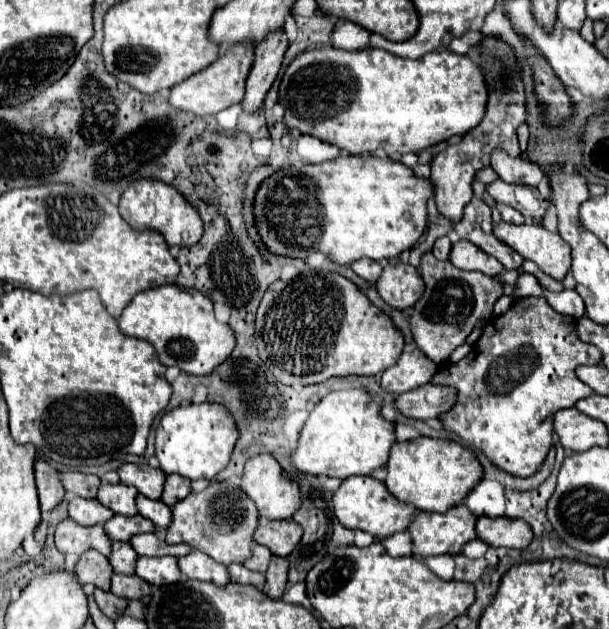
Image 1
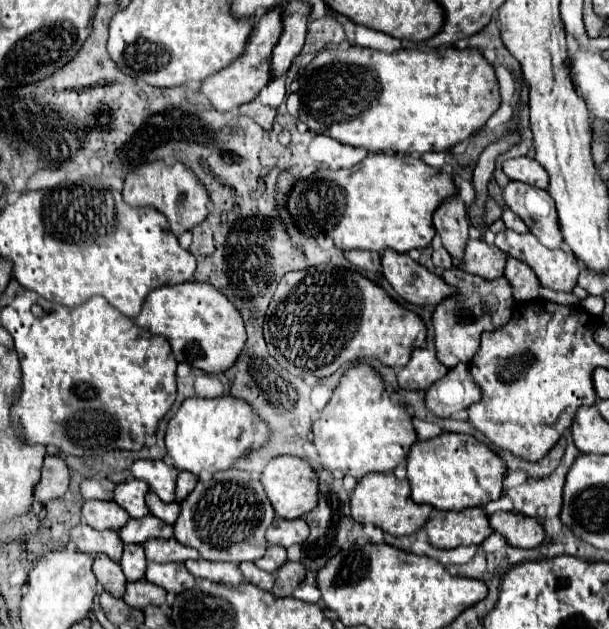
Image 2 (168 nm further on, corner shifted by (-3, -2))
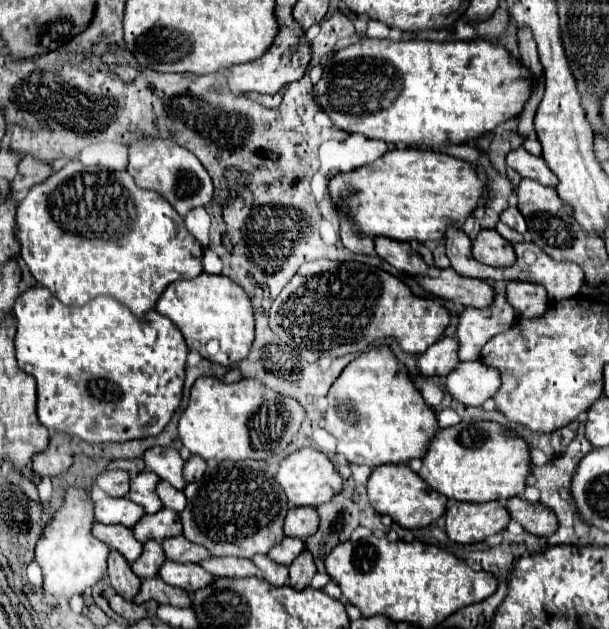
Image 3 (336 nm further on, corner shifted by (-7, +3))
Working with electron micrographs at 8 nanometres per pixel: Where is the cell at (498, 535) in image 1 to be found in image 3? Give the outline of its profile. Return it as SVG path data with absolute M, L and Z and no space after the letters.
M510 498L506 502L506 508L508 508L512 520L520 522L524 526L524 530L534 536L550 536L558 528L556 514L552 512L552 508L548 510L548 506L542 502L532 504L522 498Z

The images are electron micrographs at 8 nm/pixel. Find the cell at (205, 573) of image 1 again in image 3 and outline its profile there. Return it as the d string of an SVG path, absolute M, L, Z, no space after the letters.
M208 558L200 562L204 570L210 574L218 576L228 576L228 578L246 578L246 576L256 576L258 568L254 566L252 560L248 558Z

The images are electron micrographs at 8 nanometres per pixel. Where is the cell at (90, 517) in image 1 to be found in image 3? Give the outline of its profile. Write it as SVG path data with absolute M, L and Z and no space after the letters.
M102 498L96 502L96 520L102 524L122 524L134 528L136 522L146 514L144 508L128 498Z

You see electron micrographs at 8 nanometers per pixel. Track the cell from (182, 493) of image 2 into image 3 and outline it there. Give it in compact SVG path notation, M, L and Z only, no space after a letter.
M190 456L186 460L186 466L184 466L184 478L186 478L186 482L200 480L204 470L206 470L206 460L198 458L198 456Z

